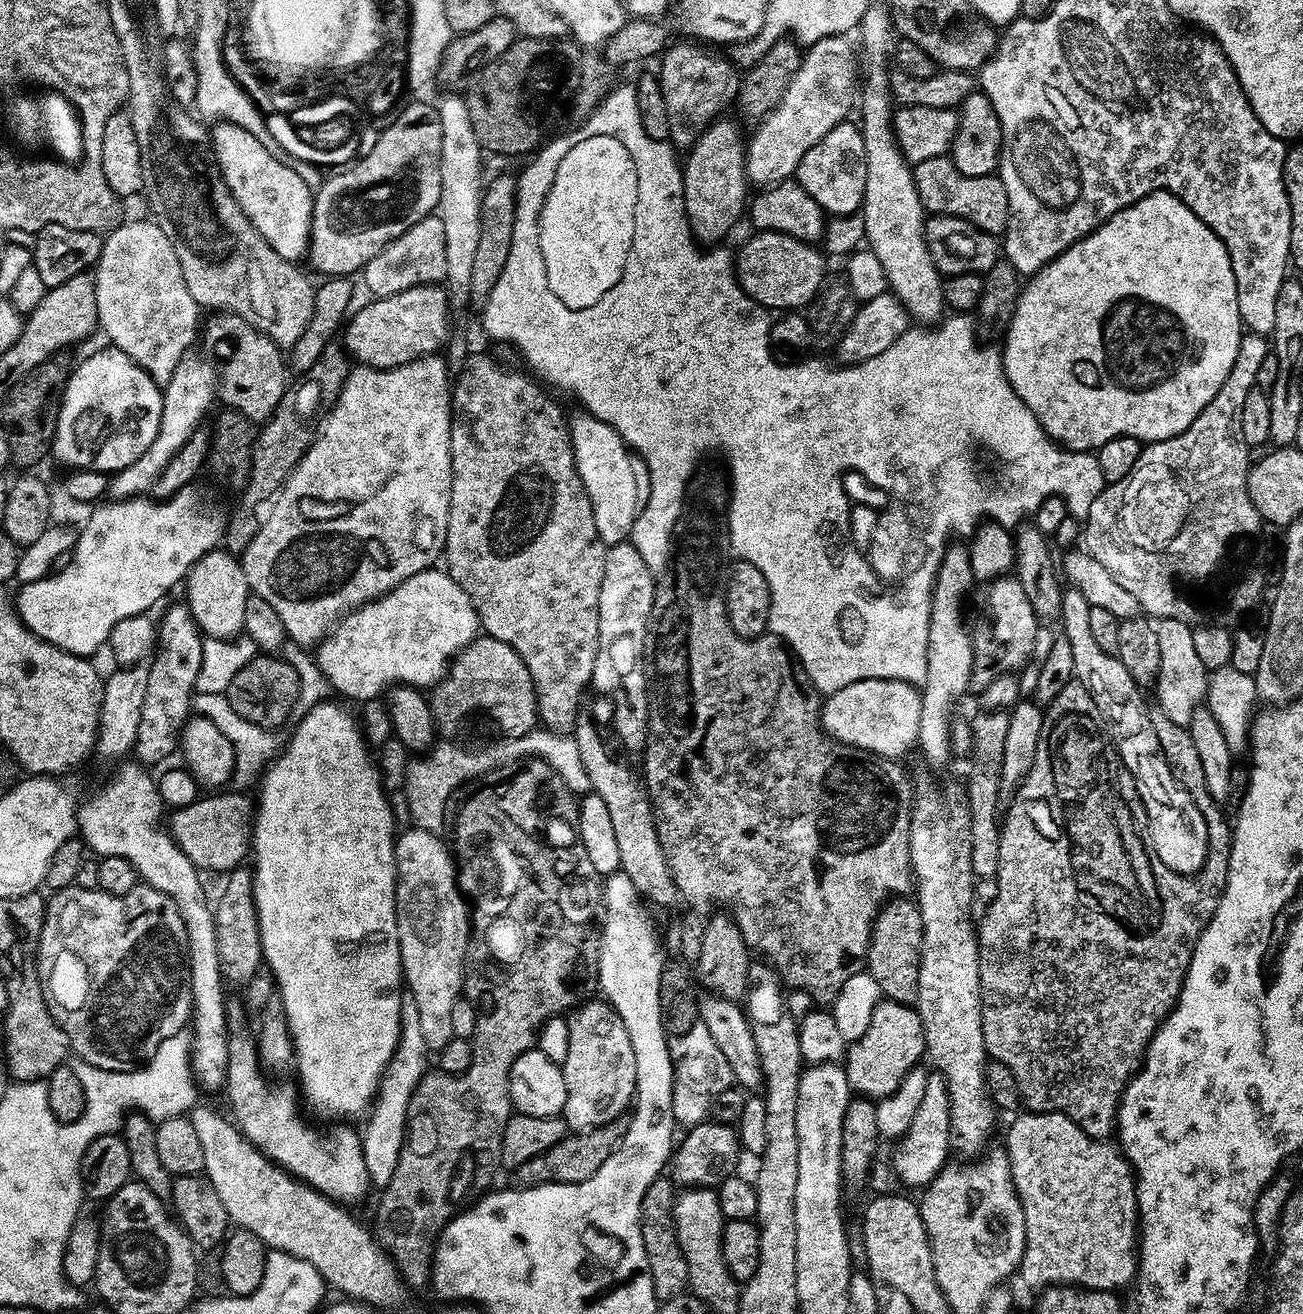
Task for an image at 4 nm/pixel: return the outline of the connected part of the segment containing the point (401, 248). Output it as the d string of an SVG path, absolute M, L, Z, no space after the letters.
M433 214L425 220L419 220L410 226L410 230L391 240L364 265L363 276L372 291L371 295L376 298L419 288L421 284L440 284L444 279L448 280L450 275L446 260L446 238L443 236L443 224L439 216Z

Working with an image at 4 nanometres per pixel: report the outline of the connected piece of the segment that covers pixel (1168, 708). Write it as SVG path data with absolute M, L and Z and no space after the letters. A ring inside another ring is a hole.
M1161 619L1156 624L1158 650L1162 653L1162 664L1158 666L1158 678L1154 685L1156 701L1170 722L1188 726L1197 708L1201 707L1208 691L1209 673L1202 666L1194 650L1193 625L1178 619Z

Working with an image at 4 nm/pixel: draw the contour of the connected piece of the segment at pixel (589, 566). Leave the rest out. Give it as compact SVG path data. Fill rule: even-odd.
M473 353L465 359L463 370L454 382L452 392L451 420L451 494L450 518L446 526L444 556L448 565L446 571L466 590L472 604L480 615L481 629L487 635L506 642L526 662L530 678L536 684L539 723L551 732L568 734L581 719L580 699L592 683L595 654L599 646L599 591L602 590L603 564L606 545L598 538L594 526L592 503L577 474L575 456L572 450L570 428L561 408L533 377L526 377L512 370L504 370L492 359Z

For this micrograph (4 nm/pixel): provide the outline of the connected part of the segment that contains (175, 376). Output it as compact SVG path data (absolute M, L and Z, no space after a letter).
M195 354L182 357L178 366L172 371L172 377L163 385L164 405L162 406L162 422L160 432L150 442L150 446L134 463L115 473L110 480L110 492L113 497L139 497L147 493L162 474L162 470L174 458L176 451L192 437L193 432L201 427L200 419L208 412L212 400L214 404L214 388L204 384L204 364Z

